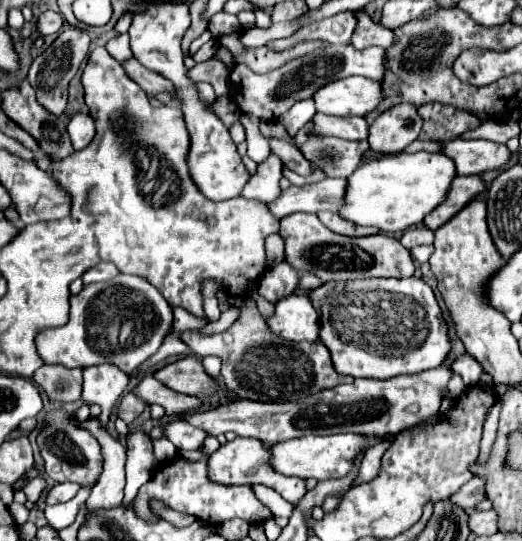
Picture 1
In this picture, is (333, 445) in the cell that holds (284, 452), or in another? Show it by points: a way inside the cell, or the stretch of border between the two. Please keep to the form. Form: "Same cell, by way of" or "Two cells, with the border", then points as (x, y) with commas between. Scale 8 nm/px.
Same cell, by way of (313, 462)

